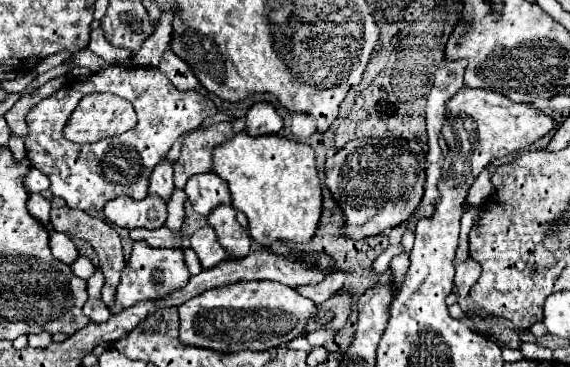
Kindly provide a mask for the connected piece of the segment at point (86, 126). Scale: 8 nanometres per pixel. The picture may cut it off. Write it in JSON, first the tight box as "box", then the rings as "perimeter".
{"box":[63,93,137,143],"perimeter":[[[93,93],[93,95],[87,95],[81,99],[81,103],[73,111],[63,132],[69,141],[91,143],[91,141],[99,141],[105,137],[121,135],[121,133],[133,129],[135,125],[137,125],[137,117],[135,117],[135,111],[127,99],[121,99],[121,97],[109,95],[109,93]]]}

